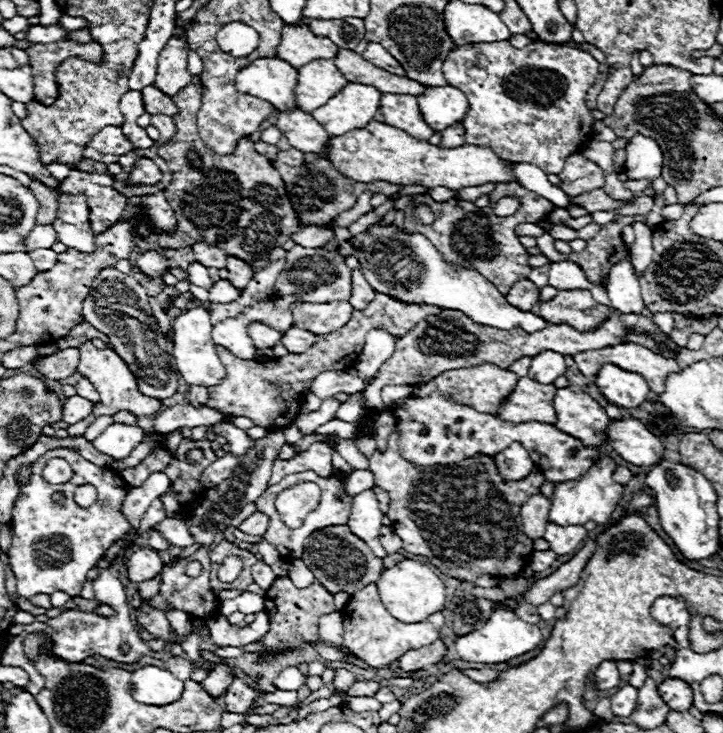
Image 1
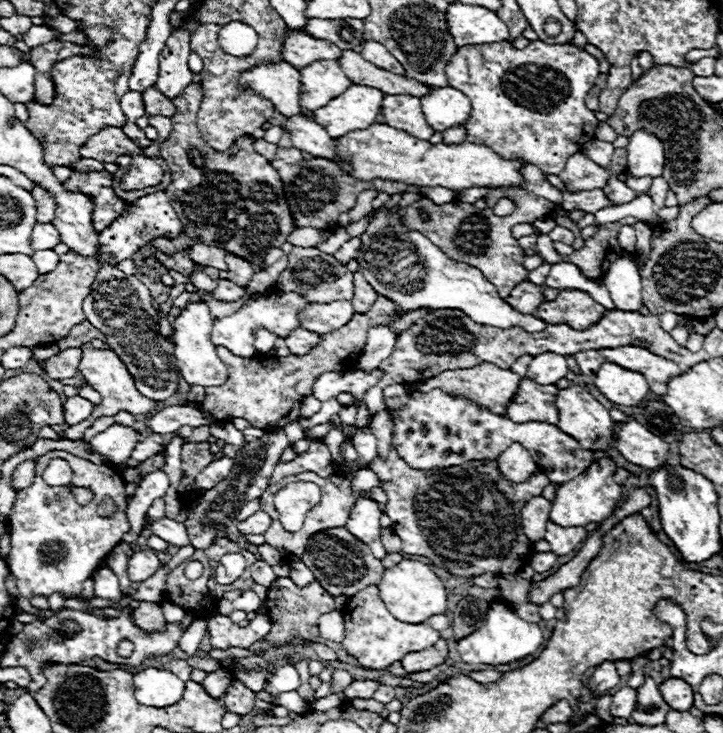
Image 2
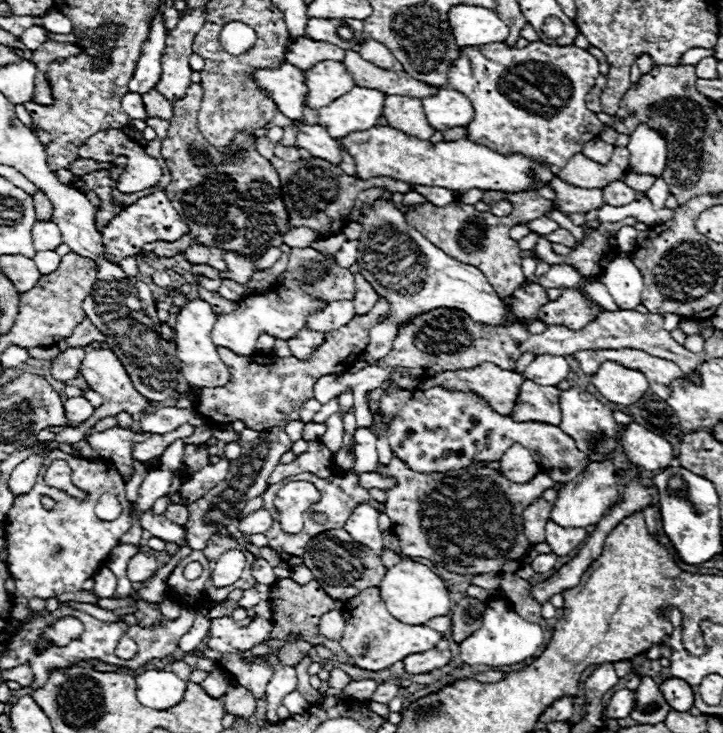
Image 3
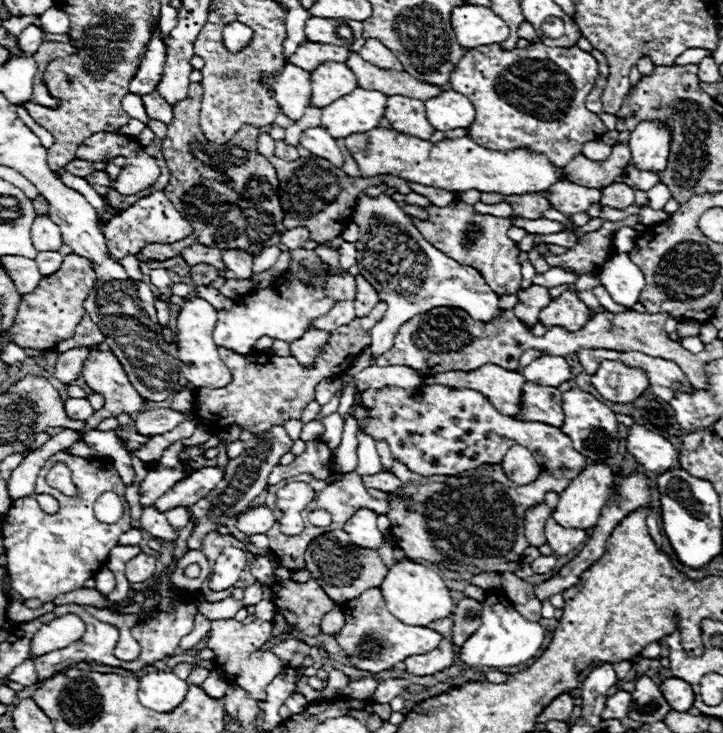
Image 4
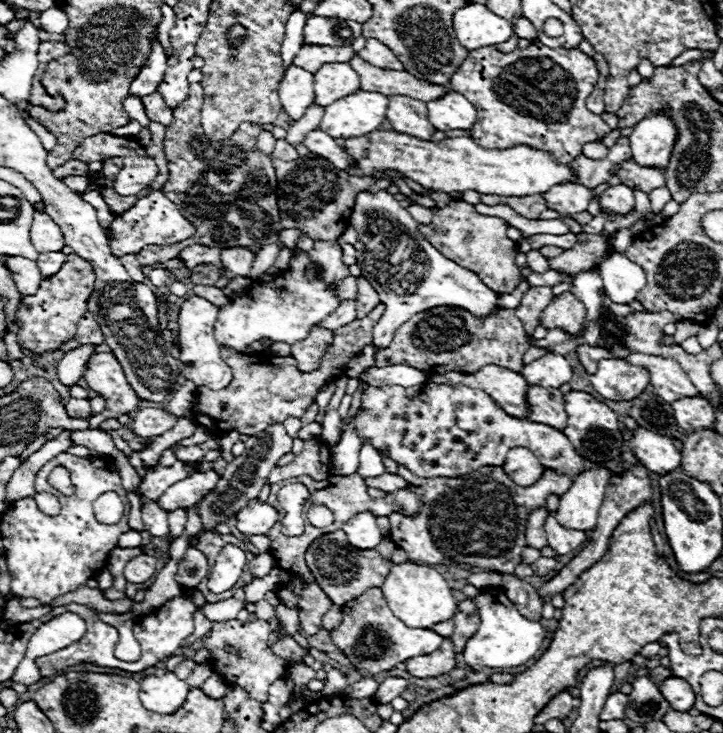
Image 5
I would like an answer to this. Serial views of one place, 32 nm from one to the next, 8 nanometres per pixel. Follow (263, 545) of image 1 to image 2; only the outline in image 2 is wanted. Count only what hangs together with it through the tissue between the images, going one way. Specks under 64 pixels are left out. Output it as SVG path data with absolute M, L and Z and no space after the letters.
M266 542L258 546L258 552L260 552L260 558L262 558L266 564L270 564L270 566L274 566L276 562L280 562L280 560L282 560L280 552L278 552L274 546L266 544Z

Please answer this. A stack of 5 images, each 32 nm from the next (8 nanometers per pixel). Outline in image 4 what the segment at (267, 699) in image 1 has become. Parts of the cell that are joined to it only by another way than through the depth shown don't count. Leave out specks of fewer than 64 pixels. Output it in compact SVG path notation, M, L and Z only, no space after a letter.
M294 692L294 694L290 694L288 698L286 698L286 702L284 702L286 706L288 706L288 710L292 712L292 714L298 714L298 712L304 712L306 708L308 708L308 700L302 696L302 694L298 694L298 692Z

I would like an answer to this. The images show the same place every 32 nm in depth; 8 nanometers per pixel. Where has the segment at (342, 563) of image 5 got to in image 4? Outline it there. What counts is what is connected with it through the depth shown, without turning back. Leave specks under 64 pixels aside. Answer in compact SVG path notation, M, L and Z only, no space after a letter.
M344 530L324 532L316 536L312 544L308 544L304 554L306 568L312 572L314 580L324 588L324 592L328 592L328 596L332 596L334 602L340 602L340 604L360 596L360 592L364 592L366 588L380 586L388 572L388 566L382 562L378 552L360 548L356 544L342 544L342 536L348 536L348 534Z

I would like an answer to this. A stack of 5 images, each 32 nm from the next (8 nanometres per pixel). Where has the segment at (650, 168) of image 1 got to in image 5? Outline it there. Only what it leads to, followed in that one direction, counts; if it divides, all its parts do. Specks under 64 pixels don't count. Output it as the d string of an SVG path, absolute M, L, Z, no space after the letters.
M648 116L640 120L630 134L632 160L644 168L666 168L672 146L676 142L676 128L668 116Z

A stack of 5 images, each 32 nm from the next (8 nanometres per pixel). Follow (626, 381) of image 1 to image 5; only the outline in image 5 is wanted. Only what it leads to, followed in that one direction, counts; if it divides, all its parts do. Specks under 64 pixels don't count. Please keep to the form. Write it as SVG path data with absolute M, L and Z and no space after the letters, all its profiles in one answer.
M620 358L600 360L598 372L588 376L598 394L608 400L634 400L650 384L650 376L644 368L632 366Z

